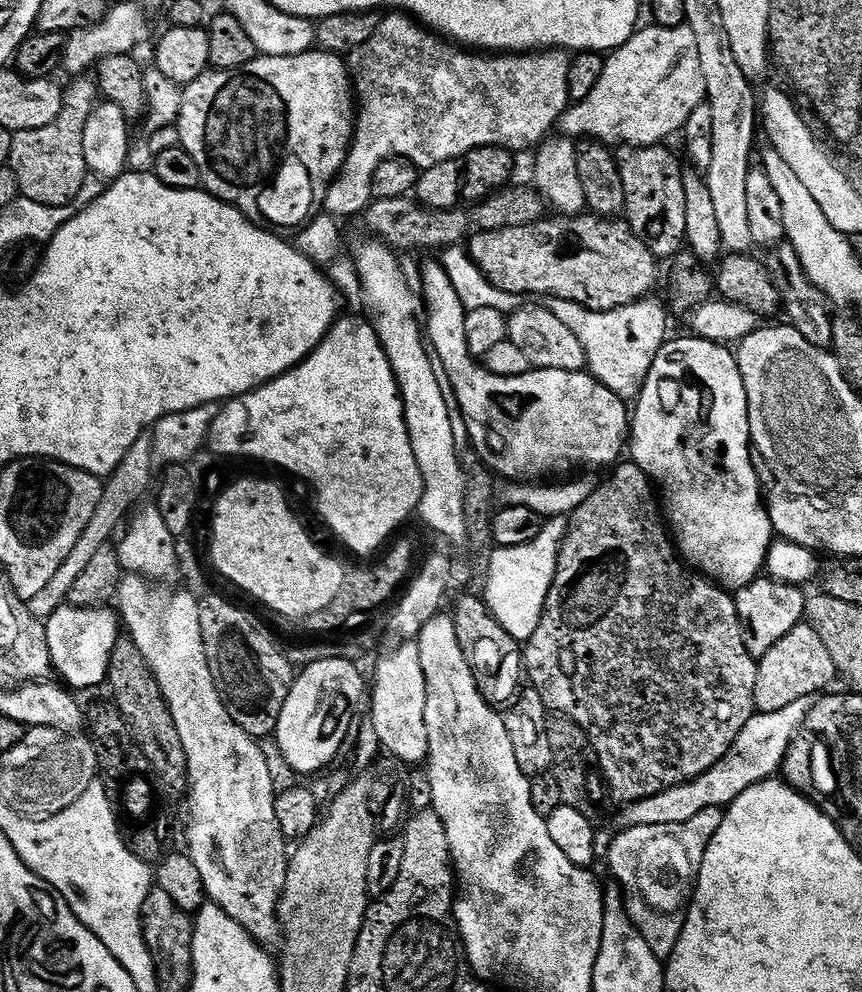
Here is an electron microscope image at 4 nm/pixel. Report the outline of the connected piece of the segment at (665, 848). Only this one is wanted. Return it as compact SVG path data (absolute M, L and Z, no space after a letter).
M711 808L694 814L694 818L690 818L690 822L678 822L670 826L634 826L617 831L612 837L612 845L609 848L606 863L612 867L612 872L616 875L613 876L615 883L623 888L627 903L631 905L628 908L630 922L634 922L638 934L642 934L642 938L646 938L646 946L650 946L650 950L654 950L654 954L662 962L667 961L668 957L672 955L674 946L678 946L678 938L682 934L686 915L685 909L692 898L696 875L700 873L702 858L718 830L718 826L722 826L724 814L725 809L723 808Z

